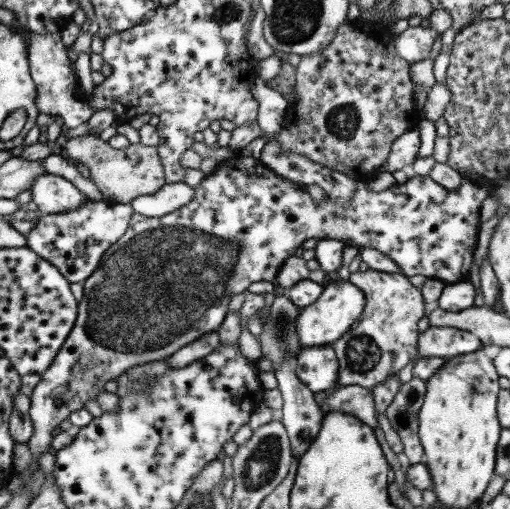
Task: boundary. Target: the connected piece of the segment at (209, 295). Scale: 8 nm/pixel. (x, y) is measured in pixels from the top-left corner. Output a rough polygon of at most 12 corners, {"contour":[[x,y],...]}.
{"contour":[[250,154],[124,234],[29,397],[48,454],[108,380],[217,330],[308,238],[468,280],[486,187],[346,205]]}

